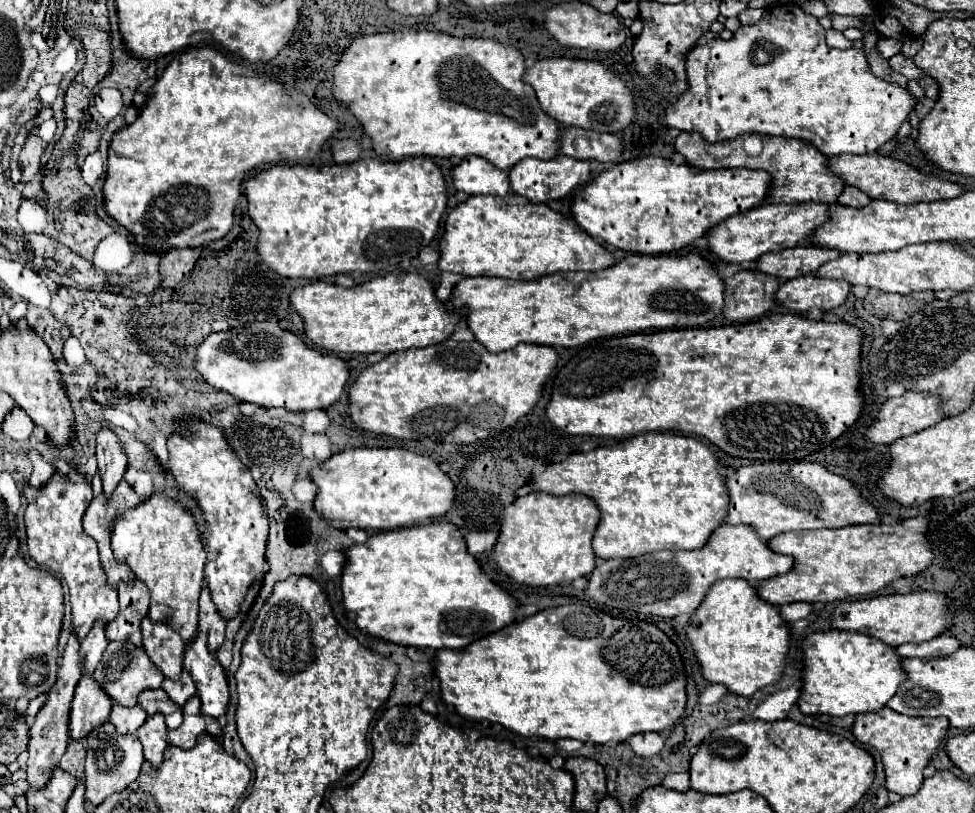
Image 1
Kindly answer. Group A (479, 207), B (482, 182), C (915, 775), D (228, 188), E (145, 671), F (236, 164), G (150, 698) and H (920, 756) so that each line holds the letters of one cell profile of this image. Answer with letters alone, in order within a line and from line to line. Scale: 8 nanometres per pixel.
A
B
C H
D F
E
G

